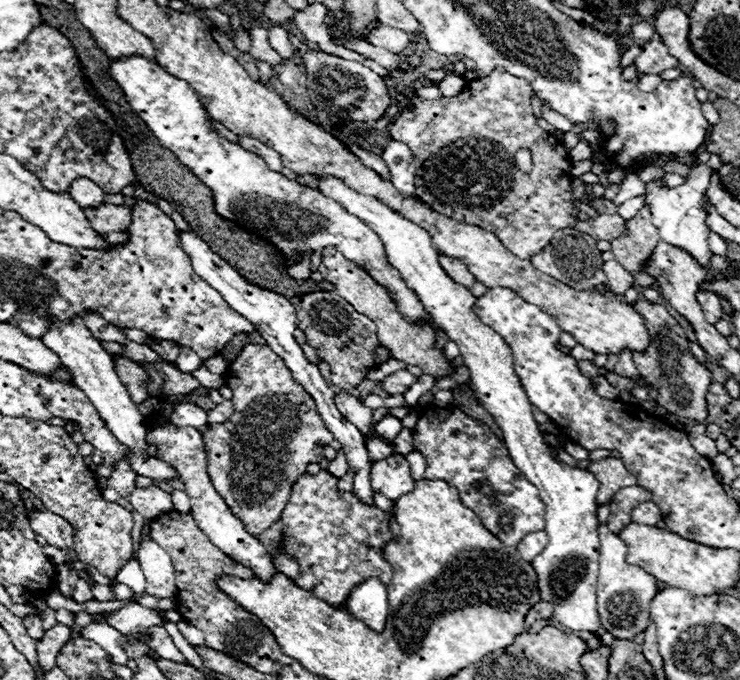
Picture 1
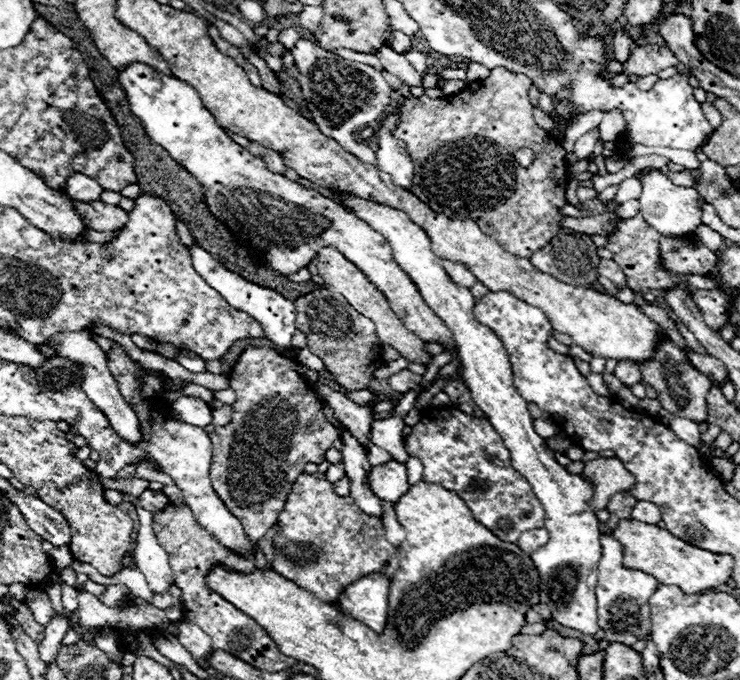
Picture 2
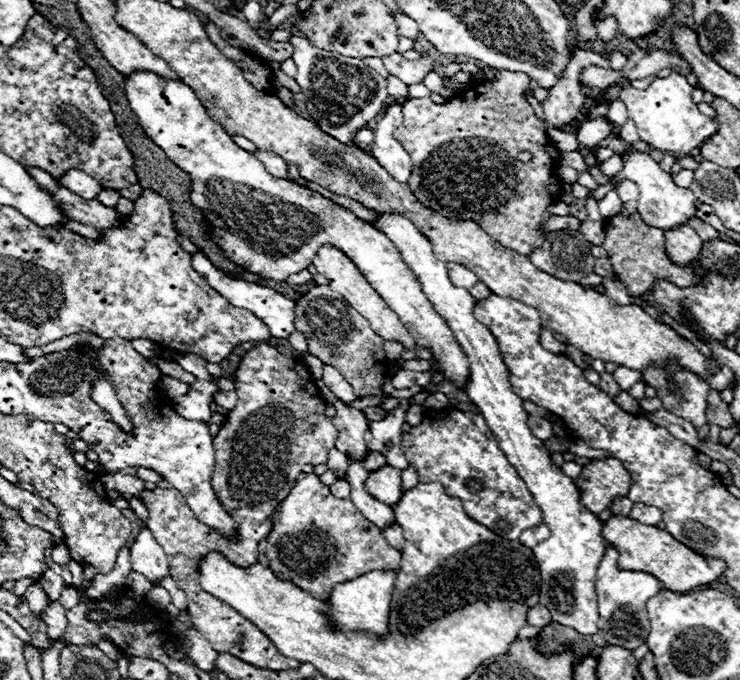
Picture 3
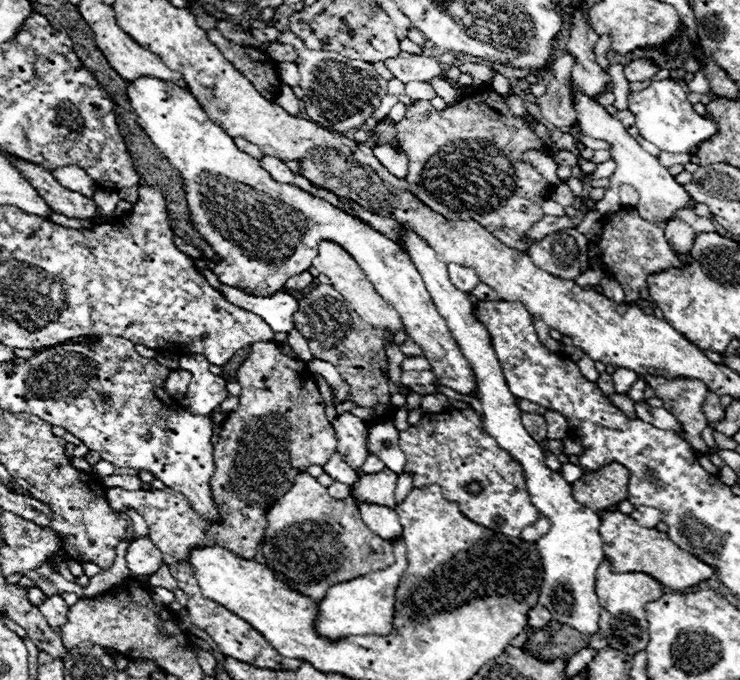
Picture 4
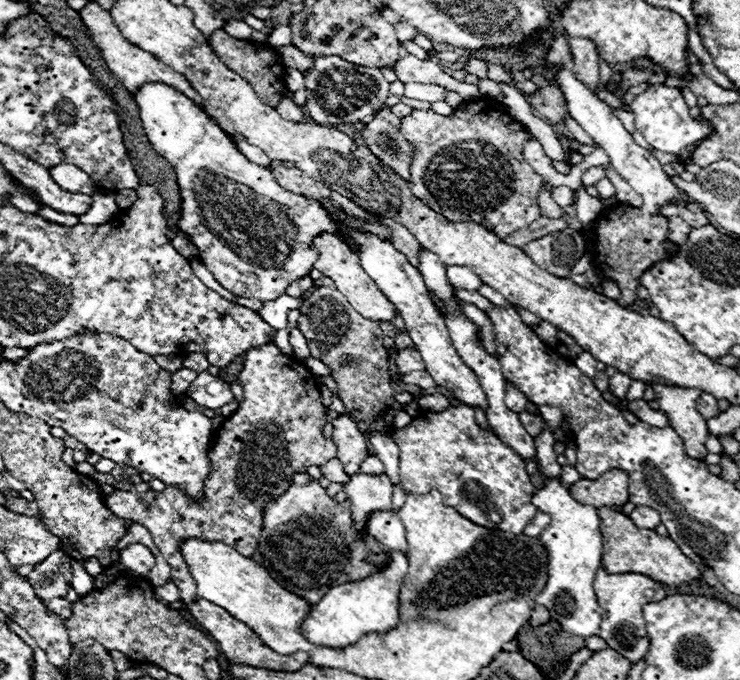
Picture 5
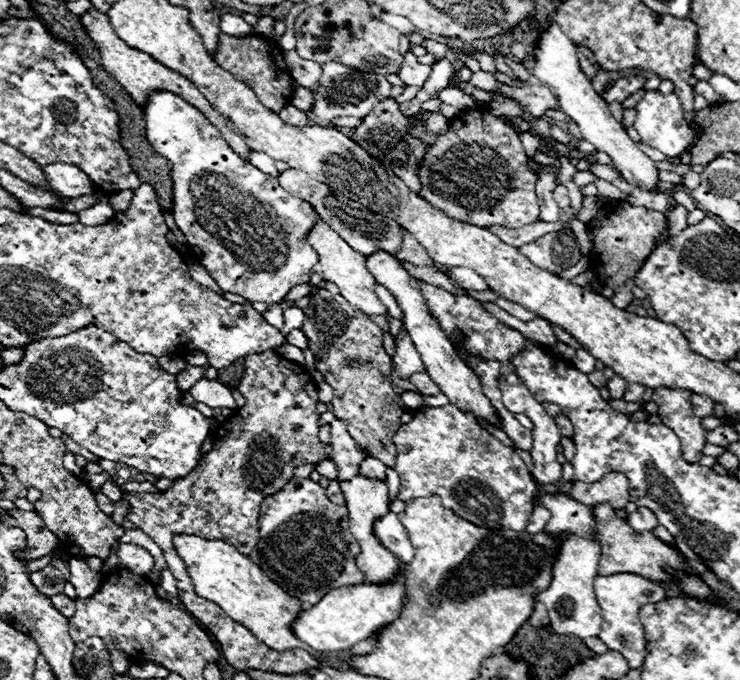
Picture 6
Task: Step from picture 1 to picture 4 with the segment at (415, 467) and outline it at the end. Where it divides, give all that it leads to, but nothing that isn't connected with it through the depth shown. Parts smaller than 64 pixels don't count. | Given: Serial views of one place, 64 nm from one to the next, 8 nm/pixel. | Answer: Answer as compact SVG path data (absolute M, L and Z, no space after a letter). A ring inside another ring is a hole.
M402 472L402 474L398 476L398 482L396 482L396 492L394 492L396 504L402 504L402 502L404 502L404 498L408 496L408 492L410 492L410 490L412 490L412 478L410 478L410 474Z

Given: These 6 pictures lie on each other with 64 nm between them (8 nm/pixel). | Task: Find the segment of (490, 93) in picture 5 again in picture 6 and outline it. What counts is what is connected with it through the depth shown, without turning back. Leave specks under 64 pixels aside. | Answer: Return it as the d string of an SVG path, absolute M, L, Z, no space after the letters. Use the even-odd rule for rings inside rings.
M478 70L478 72L470 78L470 84L474 84L476 88L482 88L482 90L494 90L494 88L496 88L496 78L494 78L494 74L490 74L490 72Z

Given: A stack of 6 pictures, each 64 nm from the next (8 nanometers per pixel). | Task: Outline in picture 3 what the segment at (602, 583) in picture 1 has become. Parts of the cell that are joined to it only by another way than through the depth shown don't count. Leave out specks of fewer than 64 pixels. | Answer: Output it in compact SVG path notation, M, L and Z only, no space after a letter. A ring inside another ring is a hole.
M608 546L602 564L596 574L596 596L598 596L598 628L604 632L604 640L626 650L636 650L642 646L650 632L650 620L646 612L646 602L662 590L662 584L646 572L624 572L616 564L616 548Z

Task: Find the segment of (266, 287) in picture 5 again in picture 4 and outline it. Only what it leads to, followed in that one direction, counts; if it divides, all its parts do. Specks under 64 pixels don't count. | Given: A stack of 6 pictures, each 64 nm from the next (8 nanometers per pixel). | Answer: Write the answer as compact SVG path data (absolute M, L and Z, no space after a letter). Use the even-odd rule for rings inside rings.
M142 78L128 86L128 98L138 116L138 124L180 172L190 224L214 250L216 258L206 258L206 262L222 284L254 296L282 292L288 278L312 266L318 254L318 242L330 238L358 260L358 266L366 272L376 292L400 314L408 336L422 348L436 382L458 394L476 394L470 364L450 336L444 318L438 314L422 276L396 242L300 188L278 184L258 160L236 148L234 140L206 116L188 90L164 80Z

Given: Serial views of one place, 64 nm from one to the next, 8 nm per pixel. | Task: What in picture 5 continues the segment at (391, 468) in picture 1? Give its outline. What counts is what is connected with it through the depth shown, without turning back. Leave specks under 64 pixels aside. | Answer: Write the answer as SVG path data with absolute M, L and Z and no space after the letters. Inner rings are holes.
M356 474L342 486L350 500L350 510L352 510L352 520L354 520L352 528L358 532L366 530L366 522L372 512L392 510L394 486L386 474L382 476Z

